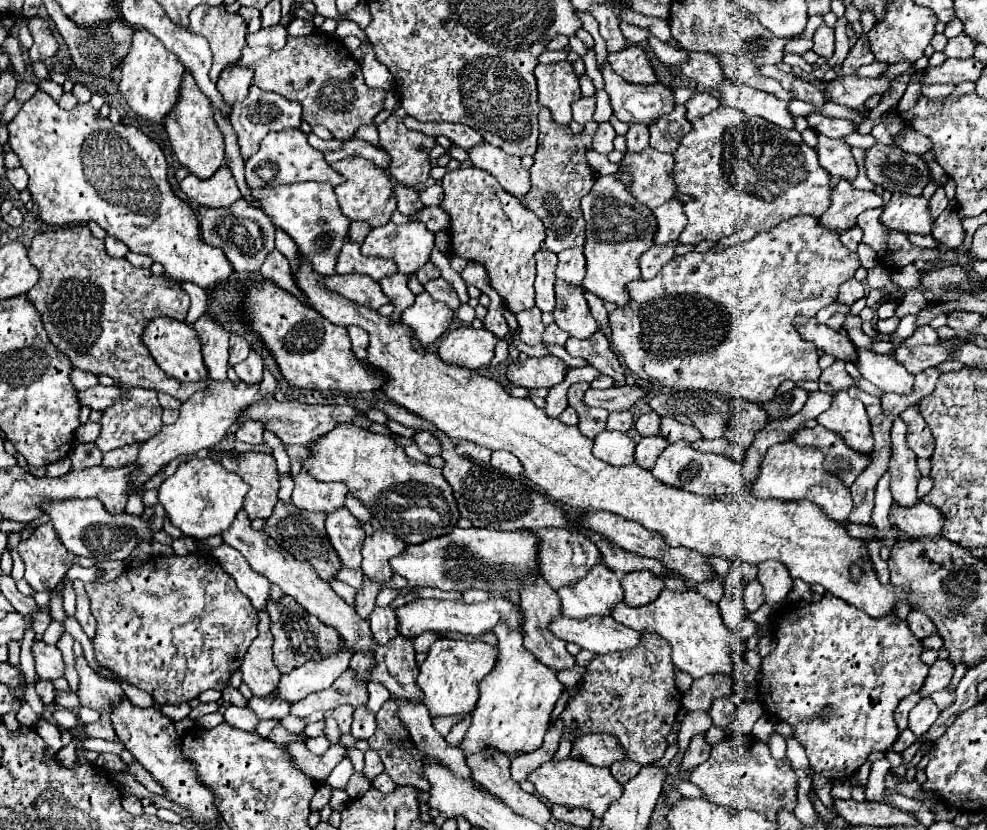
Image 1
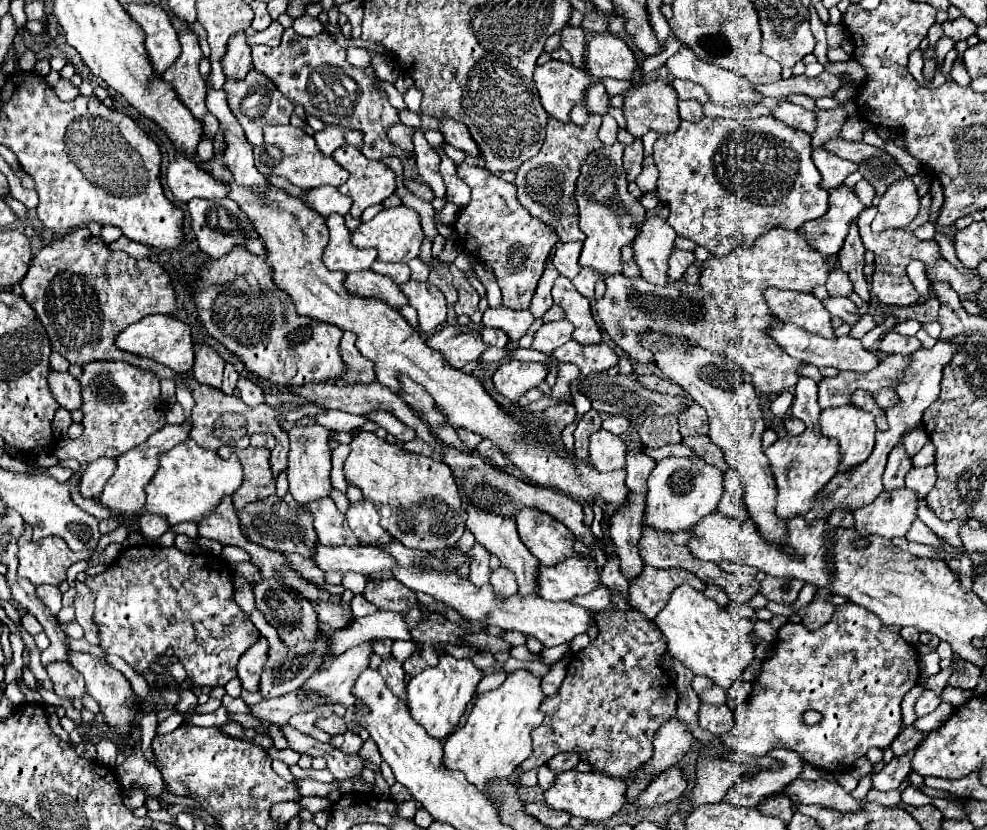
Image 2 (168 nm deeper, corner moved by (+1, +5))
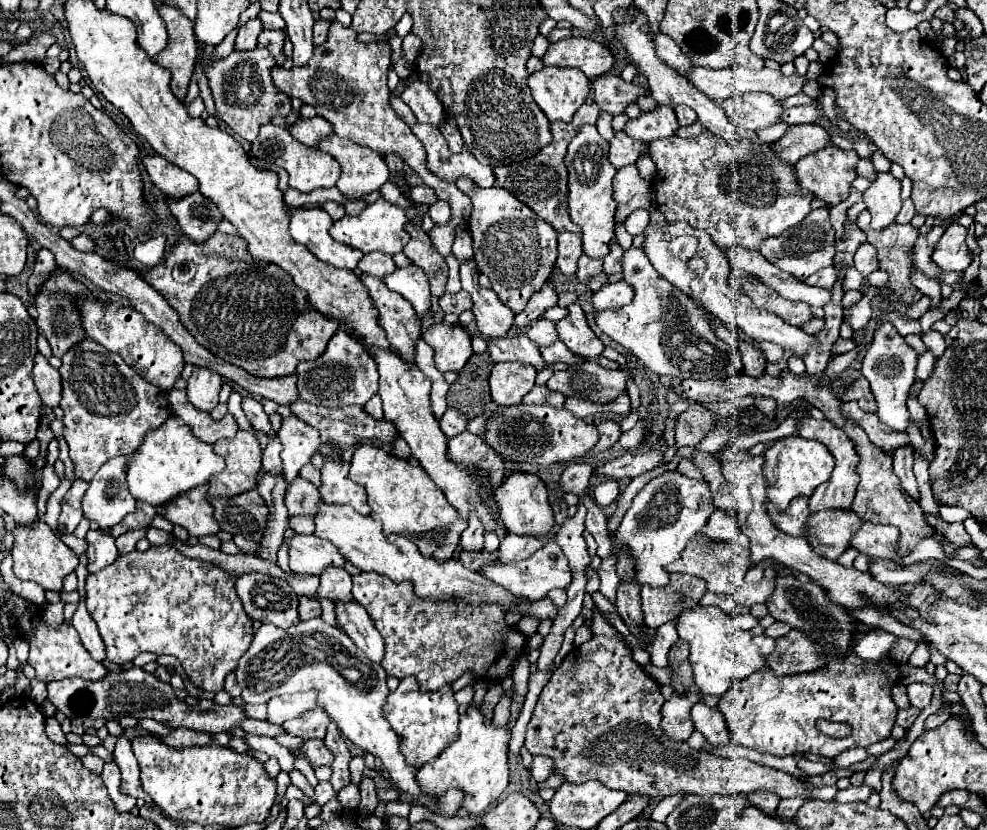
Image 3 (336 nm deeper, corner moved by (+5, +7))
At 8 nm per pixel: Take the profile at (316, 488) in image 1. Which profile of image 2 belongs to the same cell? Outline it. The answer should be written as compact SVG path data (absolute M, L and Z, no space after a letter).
M318 424L312 426L294 426L290 436L290 452L288 452L288 482L290 482L290 494L294 500L302 506L330 496L332 492L332 480L330 480L330 448L328 448L328 434L330 430Z

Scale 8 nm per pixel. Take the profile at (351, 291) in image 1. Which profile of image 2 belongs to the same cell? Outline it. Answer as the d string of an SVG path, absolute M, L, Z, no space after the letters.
M372 270L348 274L344 286L350 294L358 298L378 298L392 308L400 308L402 304L408 304L408 300L404 300L404 294L400 292L400 286L392 284L392 280Z

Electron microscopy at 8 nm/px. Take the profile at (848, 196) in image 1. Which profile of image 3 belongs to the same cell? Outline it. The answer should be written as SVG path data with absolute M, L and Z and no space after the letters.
M822 206L816 208L808 214L808 218L804 218L804 222L800 222L800 226L794 226L792 230L788 230L788 234L780 234L776 238L766 238L758 252L772 262L774 266L778 266L780 270L792 274L798 280L806 280L810 274L832 266L834 264L834 228L830 224L830 208Z

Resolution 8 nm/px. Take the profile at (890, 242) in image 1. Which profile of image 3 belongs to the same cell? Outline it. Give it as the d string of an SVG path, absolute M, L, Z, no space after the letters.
M864 210L860 216L858 216L858 228L860 230L864 230L866 234L868 234L868 242L878 250L878 262L880 262L880 270L884 270L884 272L888 272L888 276L890 276L890 284L888 284L888 288L874 288L874 286L870 286L866 292L870 292L872 296L876 296L876 294L880 294L880 296L884 296L884 298L888 298L888 300L892 300L892 302L904 302L904 304L914 304L914 302L918 302L920 298L922 298L922 294L920 294L920 290L916 288L916 286L912 286L912 282L910 282L910 258L908 258L908 254L910 254L910 248L914 246L914 242L916 242L916 238L918 238L918 230L912 226L912 224L890 224L888 228L882 228L882 230L872 230L870 228L870 214L868 214L868 210Z

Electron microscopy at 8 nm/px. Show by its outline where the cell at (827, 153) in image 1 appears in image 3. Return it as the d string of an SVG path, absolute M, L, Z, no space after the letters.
M828 144L822 150L818 150L816 154L808 154L804 158L800 158L794 164L794 170L796 170L796 178L798 178L798 184L802 190L812 192L818 200L824 202L824 206L836 206L850 196L852 180L858 176L856 174L858 160L860 158L854 150L842 150L834 144Z

